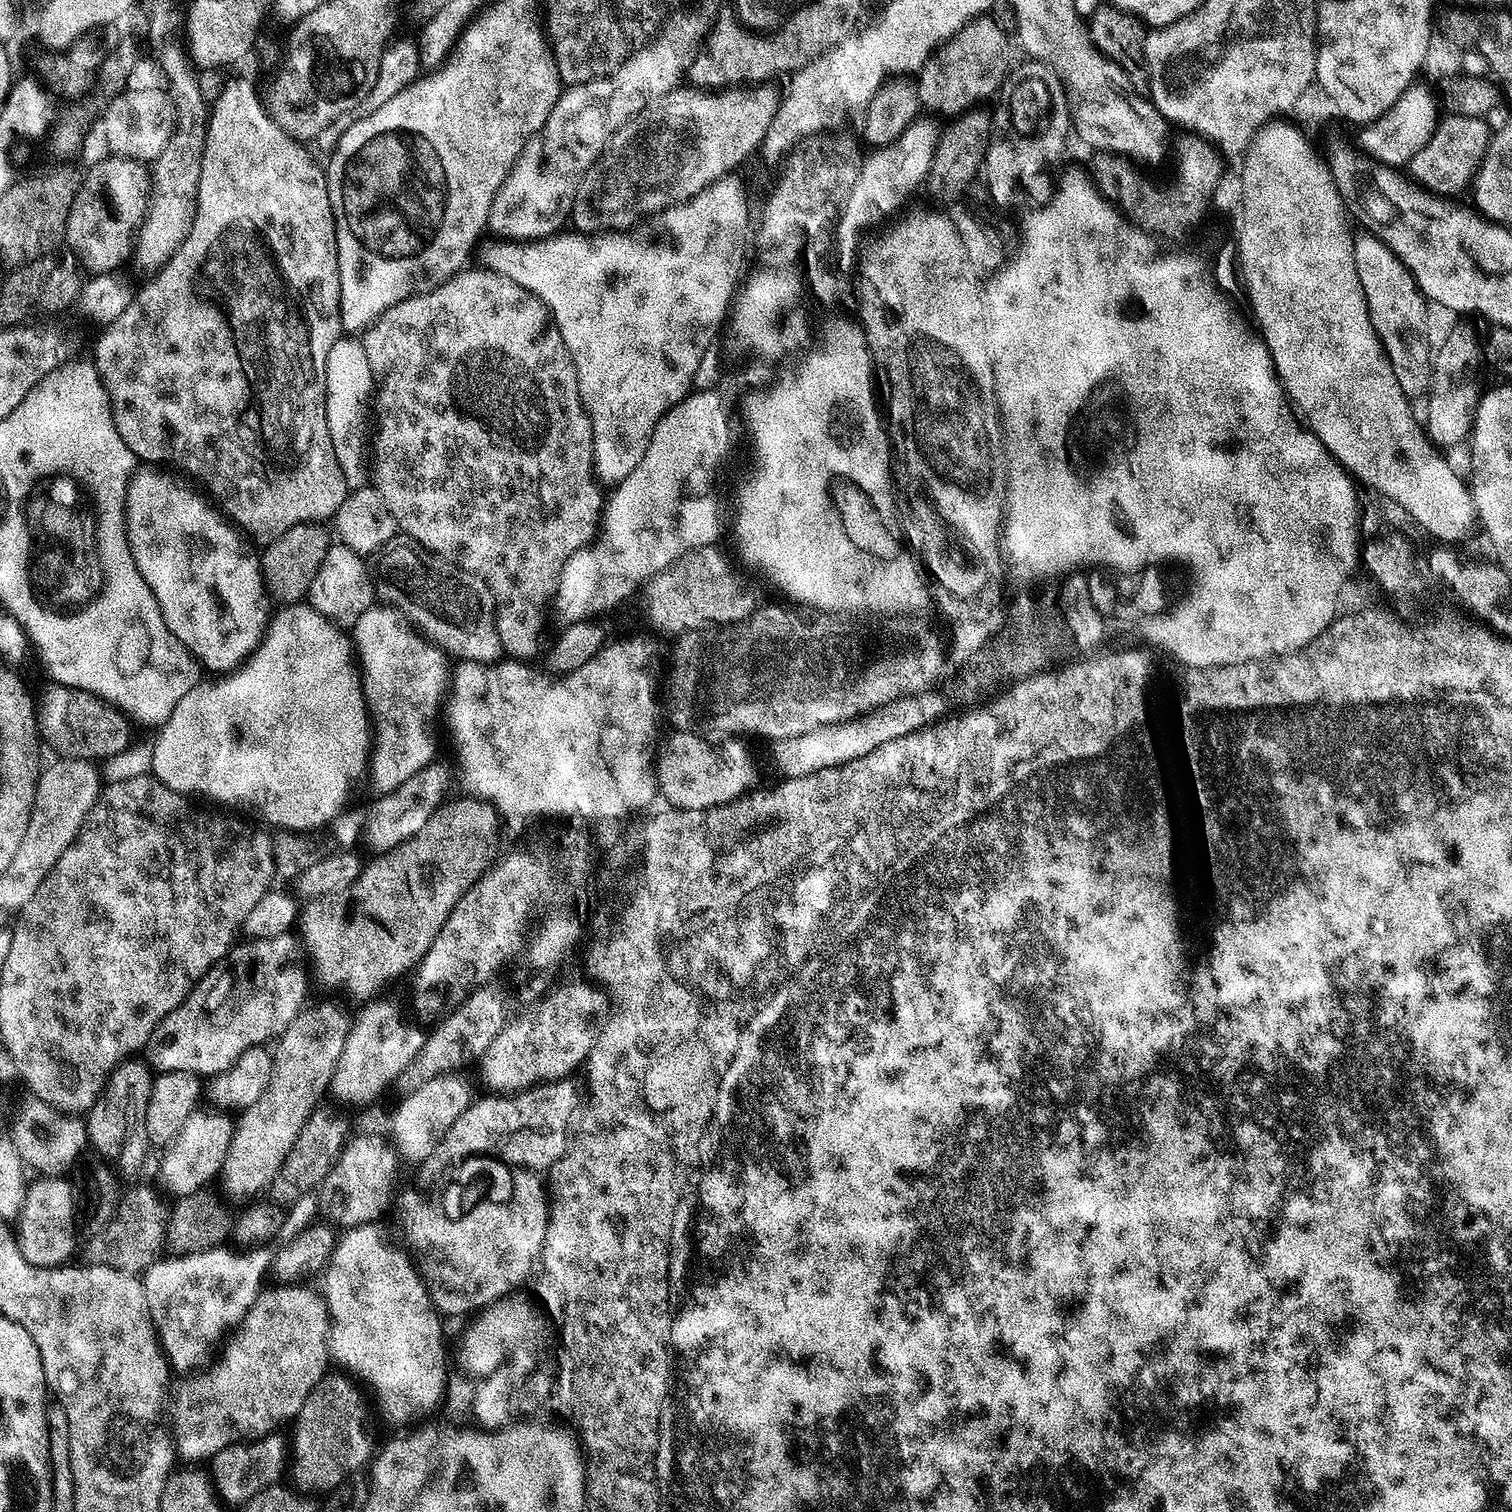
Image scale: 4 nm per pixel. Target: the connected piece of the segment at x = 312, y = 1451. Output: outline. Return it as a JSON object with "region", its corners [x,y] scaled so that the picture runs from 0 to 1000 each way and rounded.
{"region":[[[220,909],[215,909],[214,912],[210,914],[210,917],[208,917],[208,919],[205,919],[205,922],[202,925],[200,933],[196,936],[193,944],[193,952],[192,950],[192,976],[194,979],[195,983],[202,988],[216,988],[220,987],[225,981],[228,979],[232,979],[233,976],[239,973],[238,970],[243,969],[247,962],[247,957],[246,958],[246,947],[243,945],[243,929],[241,927],[241,923],[238,921],[239,916],[235,912],[231,911],[229,909],[224,909],[225,910],[220,910]]]}

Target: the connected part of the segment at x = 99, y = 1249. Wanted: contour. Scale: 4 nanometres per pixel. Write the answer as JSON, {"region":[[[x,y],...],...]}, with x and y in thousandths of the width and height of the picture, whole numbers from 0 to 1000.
{"region":[[[93,783],[91,786],[87,786],[81,789],[79,792],[79,796],[77,797],[77,804],[75,804],[73,809],[68,813],[64,814],[63,818],[58,823],[58,833],[62,836],[67,836],[73,840],[82,841],[85,844],[92,845],[98,841],[99,837],[103,836],[106,827],[109,827],[111,819],[111,807],[112,805],[112,797],[108,797],[108,794],[101,786]]]}

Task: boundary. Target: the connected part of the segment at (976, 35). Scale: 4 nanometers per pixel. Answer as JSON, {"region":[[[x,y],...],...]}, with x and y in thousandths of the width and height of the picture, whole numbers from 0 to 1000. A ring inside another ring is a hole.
{"region":[[[655,10],[646,11],[634,22],[622,30],[611,42],[605,54],[609,72],[612,75],[620,74],[622,77],[632,78],[642,74],[648,66],[655,67],[661,62],[668,46],[670,44],[669,29],[666,21],[656,13]]]}

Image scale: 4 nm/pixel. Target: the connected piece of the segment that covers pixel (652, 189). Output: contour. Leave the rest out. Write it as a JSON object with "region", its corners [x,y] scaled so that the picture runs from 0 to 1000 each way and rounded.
{"region":[[[448,57],[433,65],[405,89],[399,103],[389,112],[381,123],[377,148],[384,155],[415,153],[429,143],[433,144],[441,138],[453,135],[470,122],[486,114],[487,110],[505,95],[505,89],[513,75],[515,61],[511,57],[497,57],[494,60],[464,60]]]}

